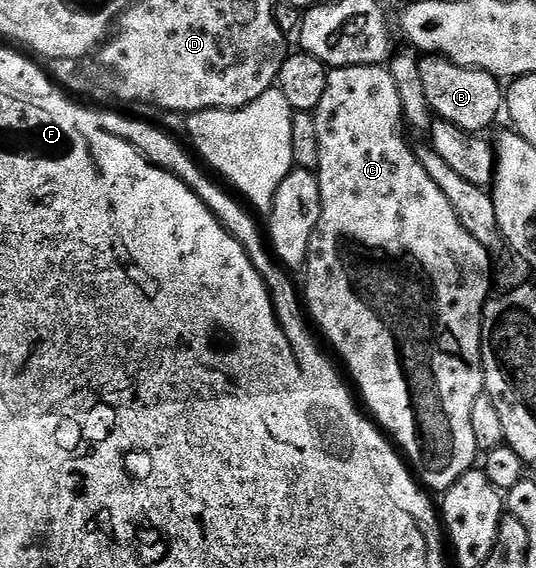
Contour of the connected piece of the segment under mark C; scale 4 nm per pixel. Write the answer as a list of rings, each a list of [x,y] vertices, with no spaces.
[[[387,66],[338,67],[329,70],[326,93],[322,93],[322,101],[314,114],[320,142],[318,151],[320,216],[318,225],[310,237],[306,264],[308,280],[304,283],[304,291],[302,287],[307,314],[309,316],[312,314],[316,318],[316,323],[324,330],[325,337],[336,346],[337,353],[344,358],[349,373],[356,378],[356,383],[360,386],[359,398],[361,400],[364,398],[368,402],[367,410],[371,418],[391,436],[395,446],[403,454],[404,451],[408,454],[407,462],[418,476],[419,482],[425,488],[433,487],[437,493],[443,493],[450,485],[454,485],[454,481],[458,481],[458,477],[473,470],[475,463],[472,462],[478,459],[474,428],[470,425],[470,413],[474,409],[474,401],[478,401],[478,397],[485,394],[484,362],[480,352],[480,324],[484,318],[484,305],[490,298],[488,290],[494,287],[493,256],[466,231],[462,221],[459,220],[458,213],[446,199],[446,194],[442,193],[438,185],[427,176],[418,161],[413,145],[404,140],[406,124],[402,113],[402,101],[398,97],[398,85],[394,85],[394,77]]]

